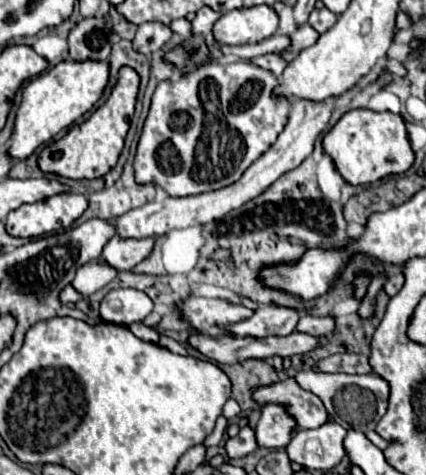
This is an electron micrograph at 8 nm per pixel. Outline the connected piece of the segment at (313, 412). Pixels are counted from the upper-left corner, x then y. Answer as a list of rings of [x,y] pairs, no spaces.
[[[285,378],[283,382],[273,386],[257,388],[255,400],[261,404],[287,404],[289,412],[297,418],[297,430],[317,428],[327,422],[327,410],[323,402],[313,392],[299,388],[293,378]]]

